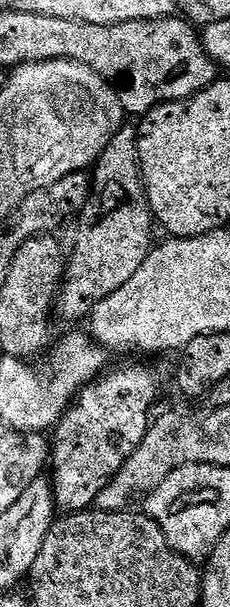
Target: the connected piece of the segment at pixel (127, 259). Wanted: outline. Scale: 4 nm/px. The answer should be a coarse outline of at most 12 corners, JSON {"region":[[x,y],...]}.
{"region":[[139,137],[99,156],[99,222],[79,226],[57,311],[86,316],[147,260]]}

